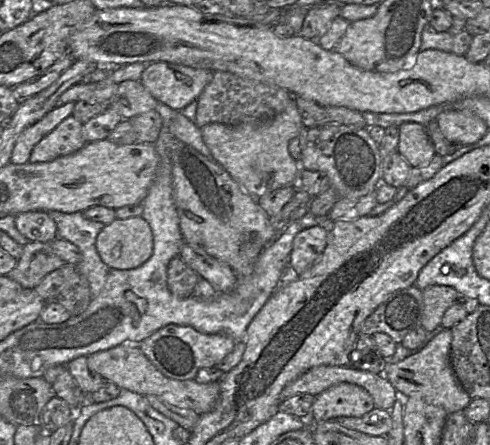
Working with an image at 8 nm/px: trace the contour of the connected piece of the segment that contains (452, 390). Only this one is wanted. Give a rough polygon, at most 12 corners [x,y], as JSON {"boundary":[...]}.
{"boundary":[[442,329],[384,376],[403,398],[419,396],[448,414],[472,400],[450,361]]}

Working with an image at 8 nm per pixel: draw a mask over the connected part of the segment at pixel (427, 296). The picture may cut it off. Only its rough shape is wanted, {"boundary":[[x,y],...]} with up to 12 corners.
{"boundary":[[450,286],[422,290],[421,326],[441,326],[445,311],[459,293]]}

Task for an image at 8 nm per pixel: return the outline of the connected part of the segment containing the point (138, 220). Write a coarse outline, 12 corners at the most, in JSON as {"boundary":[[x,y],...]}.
{"boundary":[[142,216],[114,219],[96,250],[109,269],[129,270],[153,252]]}

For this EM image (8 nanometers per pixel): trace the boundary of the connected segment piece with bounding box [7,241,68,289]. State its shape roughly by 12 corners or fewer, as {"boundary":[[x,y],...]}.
{"boundary":[[29,242],[7,276],[33,289],[65,263],[49,242]]}

